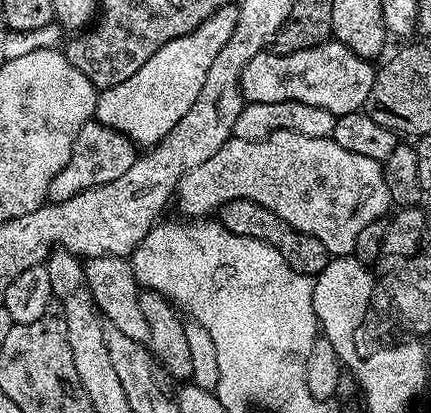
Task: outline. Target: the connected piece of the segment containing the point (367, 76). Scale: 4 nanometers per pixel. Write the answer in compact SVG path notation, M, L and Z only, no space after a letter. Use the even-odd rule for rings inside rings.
M329 40L289 54L261 52L242 68L240 90L245 103L278 104L282 100L298 100L302 104L314 104L314 108L326 108L339 116L367 107L376 72L377 67L369 59L359 58L341 42Z

